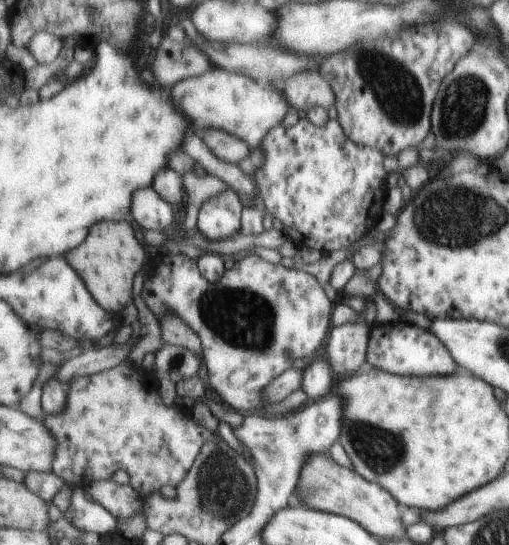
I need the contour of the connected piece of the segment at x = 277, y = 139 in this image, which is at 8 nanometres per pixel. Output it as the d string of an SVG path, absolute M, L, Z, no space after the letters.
M331 109L335 117L326 124L318 125L307 117L290 128L278 125L270 129L262 141L264 162L253 175L256 185L261 192L265 209L279 219L289 241L297 249L309 247L317 249L324 255L351 247L363 235L375 230L381 217L381 189L383 203L387 199L385 187L389 187L389 173L385 168L385 155L377 148L355 143L344 131L338 120L338 109Z

